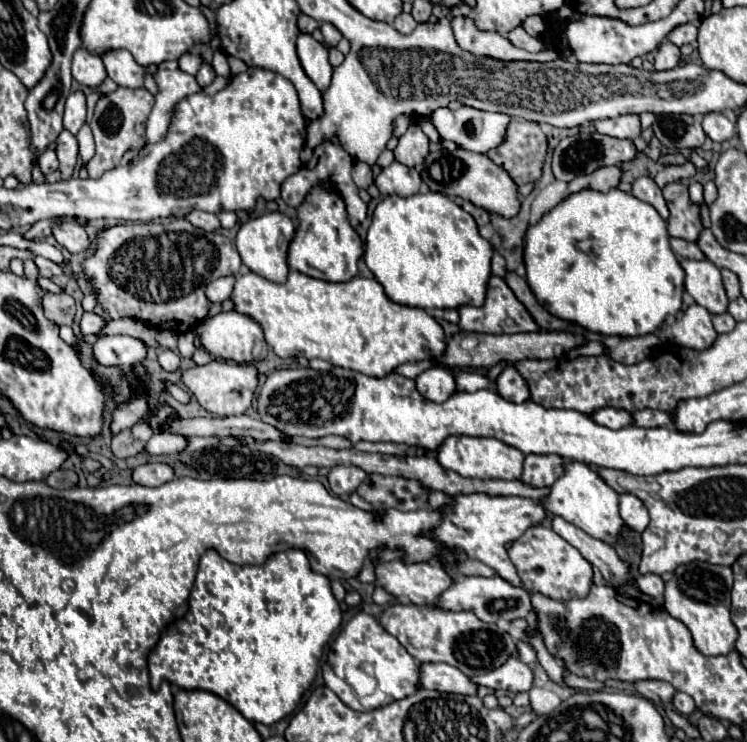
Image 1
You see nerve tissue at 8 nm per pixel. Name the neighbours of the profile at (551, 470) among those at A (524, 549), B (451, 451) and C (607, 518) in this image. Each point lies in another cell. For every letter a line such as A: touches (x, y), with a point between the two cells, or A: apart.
A: apart
B: touches (521, 467)
C: touches (560, 475)

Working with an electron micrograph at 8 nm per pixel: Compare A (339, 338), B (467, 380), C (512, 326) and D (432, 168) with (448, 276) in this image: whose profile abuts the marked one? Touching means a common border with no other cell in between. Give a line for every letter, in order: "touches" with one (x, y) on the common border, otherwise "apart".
A: touches (398, 302)
B: apart
C: touches (484, 299)
D: touches (440, 192)

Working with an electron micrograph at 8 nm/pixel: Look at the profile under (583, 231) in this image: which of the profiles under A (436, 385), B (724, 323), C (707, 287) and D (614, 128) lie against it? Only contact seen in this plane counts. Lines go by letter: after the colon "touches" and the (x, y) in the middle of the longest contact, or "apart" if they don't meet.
A: apart
B: apart
C: touches (684, 274)
D: apart

